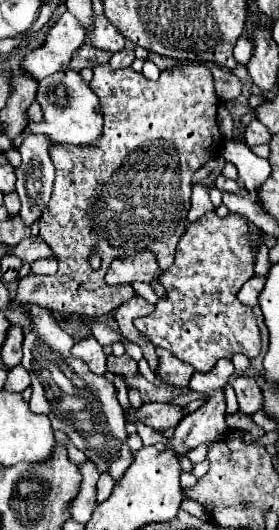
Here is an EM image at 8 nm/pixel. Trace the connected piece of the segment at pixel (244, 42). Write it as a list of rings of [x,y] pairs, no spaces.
[[[248,30],[242,32],[242,36],[238,38],[236,46],[234,46],[234,56],[238,58],[240,64],[248,64],[248,60],[252,58],[252,52],[254,52],[254,44],[250,42],[250,36],[248,36]]]

